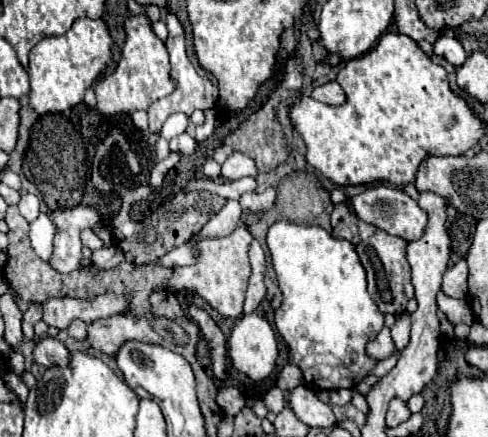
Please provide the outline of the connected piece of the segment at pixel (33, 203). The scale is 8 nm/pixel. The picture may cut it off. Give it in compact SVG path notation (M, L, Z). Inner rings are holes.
M27 193L27 195L21 195L21 201L19 201L19 213L27 219L27 221L33 221L37 215L39 215L39 199L33 195L33 193Z

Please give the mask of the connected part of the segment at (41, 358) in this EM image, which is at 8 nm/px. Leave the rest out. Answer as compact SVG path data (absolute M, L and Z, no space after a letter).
M55 337L37 339L35 349L33 349L35 363L39 363L43 367L51 367L51 365L65 367L67 365L67 355L69 355L67 347L61 341L57 341Z

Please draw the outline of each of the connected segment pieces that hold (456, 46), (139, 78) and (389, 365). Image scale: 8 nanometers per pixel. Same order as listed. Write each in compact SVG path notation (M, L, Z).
M439 37L433 43L433 55L439 55L439 57L447 59L453 67L461 67L467 59L461 43L457 39L451 39L451 37Z
M145 13L129 15L123 23L125 29L125 45L121 51L121 59L111 75L105 75L95 85L97 95L97 111L103 115L121 115L133 113L137 109L147 109L153 101L171 95L177 87L177 81L171 79L169 53L165 43L153 33L151 19Z
M395 351L391 357L387 357L387 359L383 359L383 361L379 361L373 369L371 369L371 377L385 377L393 367L395 367L395 363L397 363L397 359L399 359L399 353Z

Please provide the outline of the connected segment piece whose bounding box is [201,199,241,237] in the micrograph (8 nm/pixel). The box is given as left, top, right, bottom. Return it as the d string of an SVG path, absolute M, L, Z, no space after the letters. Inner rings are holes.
M229 199L225 203L225 207L213 217L209 219L209 223L201 229L203 237L215 237L215 235L227 235L235 229L235 223L239 221L241 215L241 205L235 199Z

